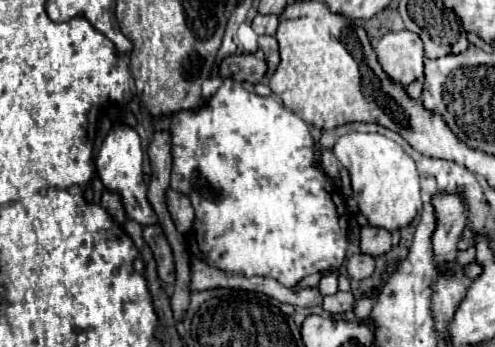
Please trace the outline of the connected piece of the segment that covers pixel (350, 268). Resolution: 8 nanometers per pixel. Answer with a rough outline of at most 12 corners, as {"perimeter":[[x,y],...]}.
{"perimeter":[[369,254],[347,258],[349,278],[363,280],[373,274],[375,258]]}

